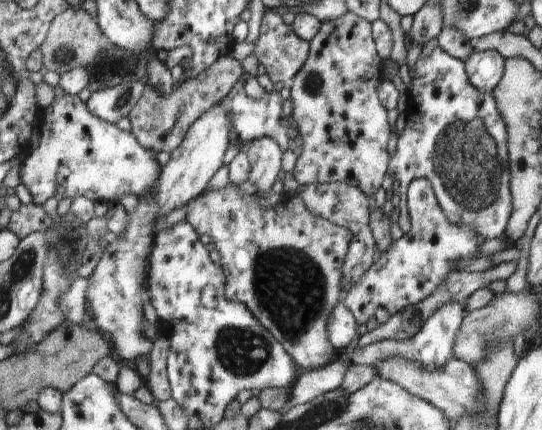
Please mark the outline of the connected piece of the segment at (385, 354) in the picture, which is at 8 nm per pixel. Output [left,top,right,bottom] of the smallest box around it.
[351,301,465,372]

